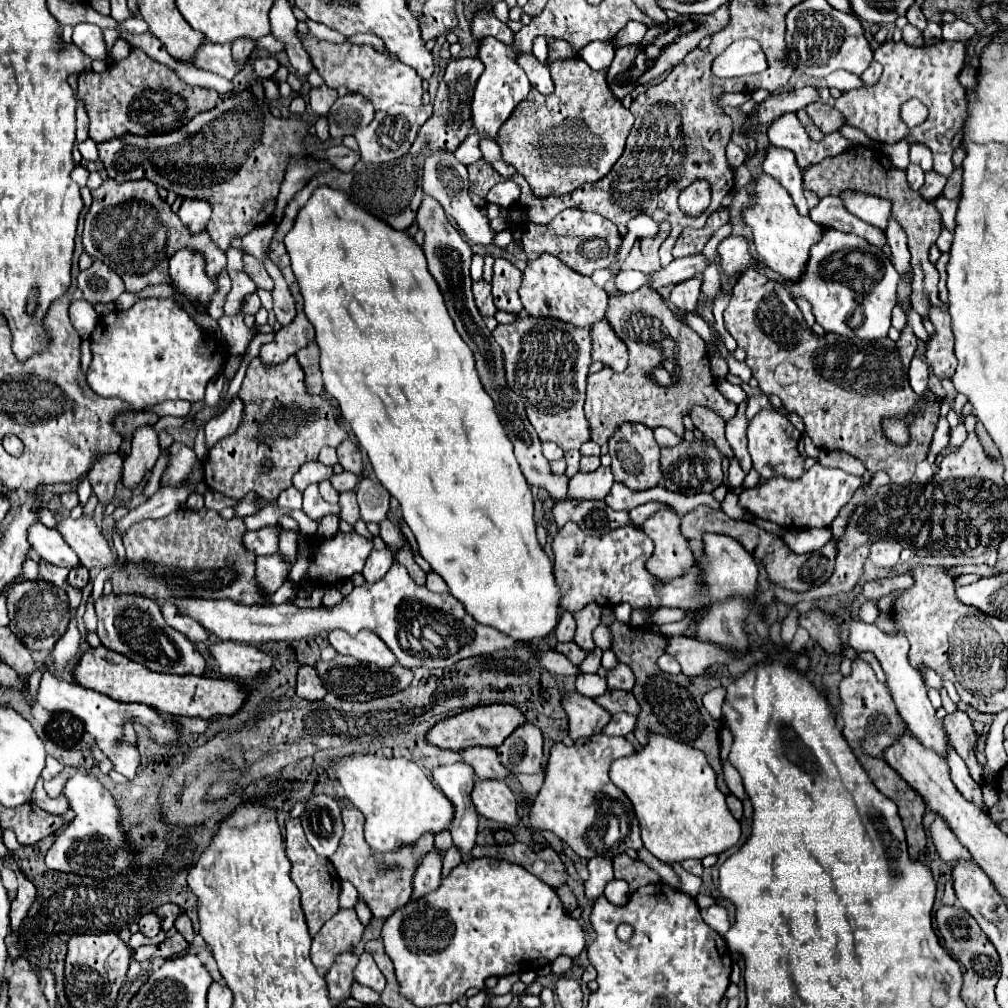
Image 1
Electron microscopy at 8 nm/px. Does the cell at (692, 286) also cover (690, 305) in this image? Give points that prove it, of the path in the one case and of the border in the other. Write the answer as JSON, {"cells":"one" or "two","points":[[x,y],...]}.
{"cells":"one","points":[[692,296]]}

